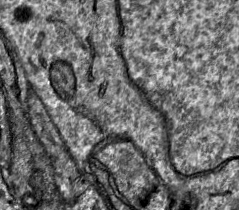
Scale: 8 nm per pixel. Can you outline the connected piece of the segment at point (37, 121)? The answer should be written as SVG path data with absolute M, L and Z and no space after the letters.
M29 89L27 97L28 116L31 127L46 153L56 158L67 150L65 143L52 122L45 105L33 89Z

